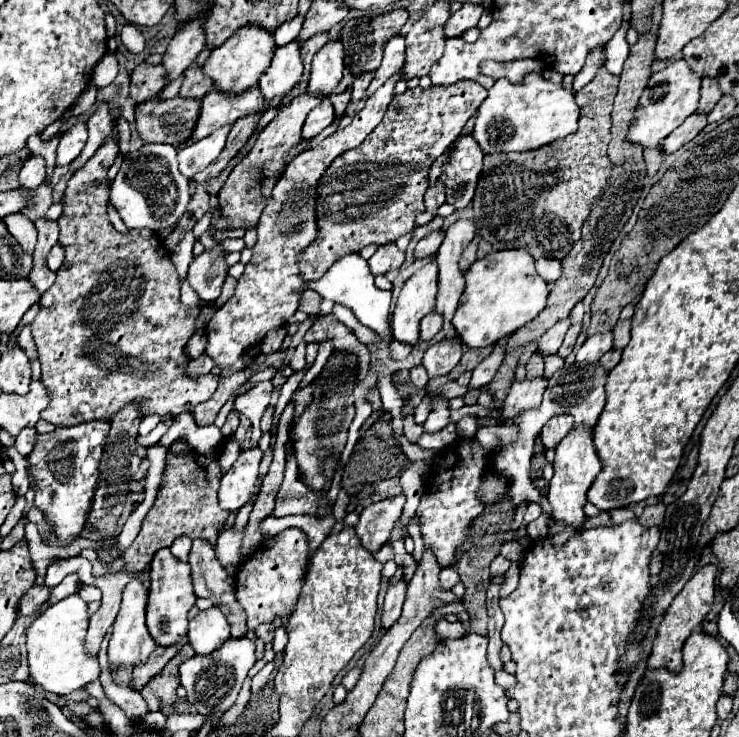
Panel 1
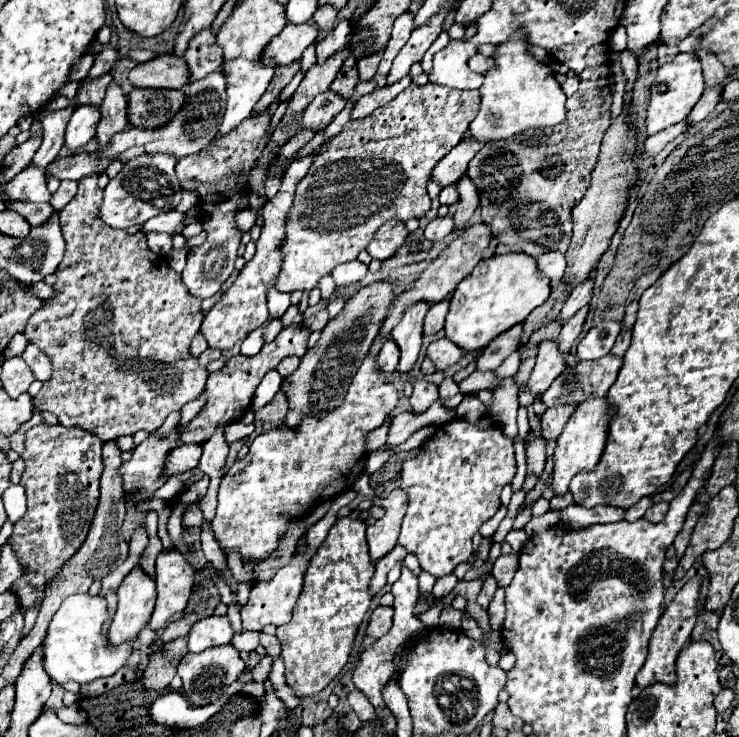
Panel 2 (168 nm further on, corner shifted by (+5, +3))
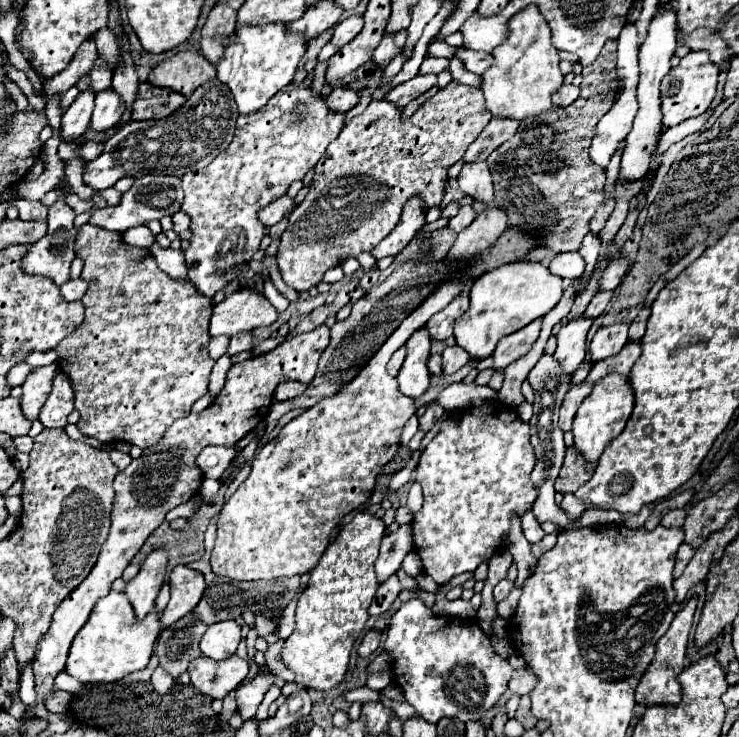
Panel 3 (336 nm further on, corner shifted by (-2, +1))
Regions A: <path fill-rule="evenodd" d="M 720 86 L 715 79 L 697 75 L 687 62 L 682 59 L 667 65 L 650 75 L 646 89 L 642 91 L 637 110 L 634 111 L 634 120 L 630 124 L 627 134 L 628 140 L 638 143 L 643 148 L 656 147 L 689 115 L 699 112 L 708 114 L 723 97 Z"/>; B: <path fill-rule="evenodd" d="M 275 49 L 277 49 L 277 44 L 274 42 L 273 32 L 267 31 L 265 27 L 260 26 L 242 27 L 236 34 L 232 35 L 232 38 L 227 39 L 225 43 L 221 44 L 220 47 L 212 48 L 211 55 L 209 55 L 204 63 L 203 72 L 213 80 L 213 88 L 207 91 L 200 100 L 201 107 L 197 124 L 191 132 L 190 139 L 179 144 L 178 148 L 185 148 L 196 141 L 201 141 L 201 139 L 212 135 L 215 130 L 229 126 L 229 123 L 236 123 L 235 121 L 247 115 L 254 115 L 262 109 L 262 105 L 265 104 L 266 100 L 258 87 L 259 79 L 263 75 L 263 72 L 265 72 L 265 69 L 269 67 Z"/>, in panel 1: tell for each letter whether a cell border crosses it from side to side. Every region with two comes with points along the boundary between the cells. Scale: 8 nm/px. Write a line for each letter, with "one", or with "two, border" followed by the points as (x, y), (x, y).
A: two, border (702, 78), (699, 95), (696, 111)
B: two, border (257, 86), (253, 85), (240, 93), (224, 93), (221, 90), (213, 89)

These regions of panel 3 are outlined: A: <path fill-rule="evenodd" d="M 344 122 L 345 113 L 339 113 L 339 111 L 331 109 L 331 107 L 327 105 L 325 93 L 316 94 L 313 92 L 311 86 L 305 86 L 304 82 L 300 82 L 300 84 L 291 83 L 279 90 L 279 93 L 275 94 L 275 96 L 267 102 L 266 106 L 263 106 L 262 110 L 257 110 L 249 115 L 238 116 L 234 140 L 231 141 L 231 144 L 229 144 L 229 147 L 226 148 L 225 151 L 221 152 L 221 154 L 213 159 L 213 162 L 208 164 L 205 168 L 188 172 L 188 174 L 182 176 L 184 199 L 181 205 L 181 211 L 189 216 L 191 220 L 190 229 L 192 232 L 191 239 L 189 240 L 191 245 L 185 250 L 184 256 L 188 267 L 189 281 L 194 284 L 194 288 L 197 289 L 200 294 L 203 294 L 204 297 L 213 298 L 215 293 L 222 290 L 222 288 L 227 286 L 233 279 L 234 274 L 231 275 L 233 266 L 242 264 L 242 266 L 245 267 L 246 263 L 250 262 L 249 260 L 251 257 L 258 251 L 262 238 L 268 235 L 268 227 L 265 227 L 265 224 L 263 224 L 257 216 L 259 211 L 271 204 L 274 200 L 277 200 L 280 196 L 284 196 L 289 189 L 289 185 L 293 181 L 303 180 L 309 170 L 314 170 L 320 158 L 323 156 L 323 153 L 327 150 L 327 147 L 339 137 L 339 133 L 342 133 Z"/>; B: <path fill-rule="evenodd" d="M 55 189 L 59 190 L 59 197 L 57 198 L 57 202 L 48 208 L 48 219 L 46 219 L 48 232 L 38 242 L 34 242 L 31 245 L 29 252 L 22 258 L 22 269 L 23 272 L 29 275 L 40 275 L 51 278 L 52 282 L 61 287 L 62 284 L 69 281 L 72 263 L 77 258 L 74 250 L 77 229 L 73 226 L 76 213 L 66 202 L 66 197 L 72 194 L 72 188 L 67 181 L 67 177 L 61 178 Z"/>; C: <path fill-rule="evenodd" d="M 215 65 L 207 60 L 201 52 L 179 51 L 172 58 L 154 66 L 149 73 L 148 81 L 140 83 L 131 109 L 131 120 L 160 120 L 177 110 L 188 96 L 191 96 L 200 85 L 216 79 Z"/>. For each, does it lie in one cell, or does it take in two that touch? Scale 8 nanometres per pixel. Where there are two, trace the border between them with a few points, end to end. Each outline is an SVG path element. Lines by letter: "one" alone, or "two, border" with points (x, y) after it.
A: one
B: one
C: two, border (147, 82), (171, 87), (186, 97)

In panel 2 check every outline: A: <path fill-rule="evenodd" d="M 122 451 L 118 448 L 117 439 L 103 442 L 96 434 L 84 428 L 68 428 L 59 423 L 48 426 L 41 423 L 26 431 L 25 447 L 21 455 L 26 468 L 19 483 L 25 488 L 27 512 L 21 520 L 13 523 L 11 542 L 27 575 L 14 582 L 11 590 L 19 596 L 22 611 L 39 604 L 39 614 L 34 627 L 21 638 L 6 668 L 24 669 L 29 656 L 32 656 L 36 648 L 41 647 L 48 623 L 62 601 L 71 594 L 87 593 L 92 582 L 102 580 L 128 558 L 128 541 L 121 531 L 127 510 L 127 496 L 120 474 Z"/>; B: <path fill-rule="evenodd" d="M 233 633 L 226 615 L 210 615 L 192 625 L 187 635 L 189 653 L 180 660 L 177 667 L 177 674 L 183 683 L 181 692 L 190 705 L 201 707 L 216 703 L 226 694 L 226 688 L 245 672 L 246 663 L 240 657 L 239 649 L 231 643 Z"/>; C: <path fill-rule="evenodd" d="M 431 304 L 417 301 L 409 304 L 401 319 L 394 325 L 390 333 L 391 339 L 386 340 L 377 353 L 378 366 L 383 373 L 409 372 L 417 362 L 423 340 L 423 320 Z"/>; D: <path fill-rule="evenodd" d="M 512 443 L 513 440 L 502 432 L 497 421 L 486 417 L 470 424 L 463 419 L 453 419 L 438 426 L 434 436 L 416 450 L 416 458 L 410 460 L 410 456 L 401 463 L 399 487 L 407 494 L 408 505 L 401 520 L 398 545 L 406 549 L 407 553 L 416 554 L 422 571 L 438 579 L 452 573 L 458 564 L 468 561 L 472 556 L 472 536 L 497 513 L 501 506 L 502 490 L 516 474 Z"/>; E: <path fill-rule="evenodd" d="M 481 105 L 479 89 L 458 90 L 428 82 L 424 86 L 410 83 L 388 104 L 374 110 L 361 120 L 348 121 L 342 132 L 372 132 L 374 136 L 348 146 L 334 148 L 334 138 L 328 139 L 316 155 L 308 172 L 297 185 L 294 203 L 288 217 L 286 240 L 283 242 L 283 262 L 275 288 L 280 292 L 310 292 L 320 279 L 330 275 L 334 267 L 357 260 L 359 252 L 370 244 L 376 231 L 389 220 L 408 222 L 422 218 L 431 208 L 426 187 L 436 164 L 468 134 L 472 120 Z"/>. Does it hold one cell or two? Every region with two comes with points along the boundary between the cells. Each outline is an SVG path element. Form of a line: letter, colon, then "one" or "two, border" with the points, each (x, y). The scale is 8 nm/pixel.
A: two, border (103, 442), (99, 496), (87, 533), (77, 550), (44, 587), (40, 604)
B: two, border (230, 643), (213, 645), (201, 651), (189, 653)
C: two, border (391, 338), (399, 350), (399, 360), (396, 369)
D: one
E: one

